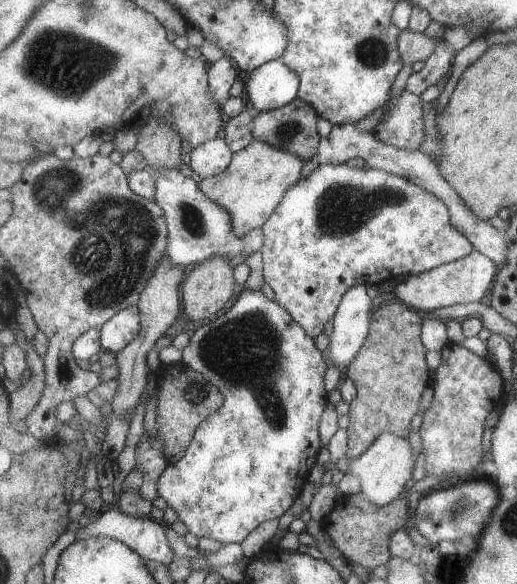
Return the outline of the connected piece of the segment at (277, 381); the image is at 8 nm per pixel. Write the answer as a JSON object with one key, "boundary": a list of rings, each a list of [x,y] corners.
{"boundary":[[[243,289],[236,303],[215,321],[197,328],[189,340],[189,345],[182,351],[183,362],[195,371],[205,376],[209,383],[216,385],[225,395],[224,406],[217,413],[209,416],[197,429],[191,445],[185,457],[177,463],[170,463],[159,478],[159,495],[166,503],[179,513],[180,520],[189,528],[197,538],[207,537],[220,542],[222,545],[227,543],[239,543],[245,541],[265,521],[279,519],[283,517],[293,503],[297,501],[303,487],[307,484],[311,468],[317,463],[317,455],[321,453],[322,441],[320,434],[320,423],[325,409],[327,409],[327,392],[329,384],[326,381],[327,372],[330,370],[327,356],[317,349],[315,338],[301,327],[300,323],[275,299],[265,297],[261,291],[255,289]]]}

